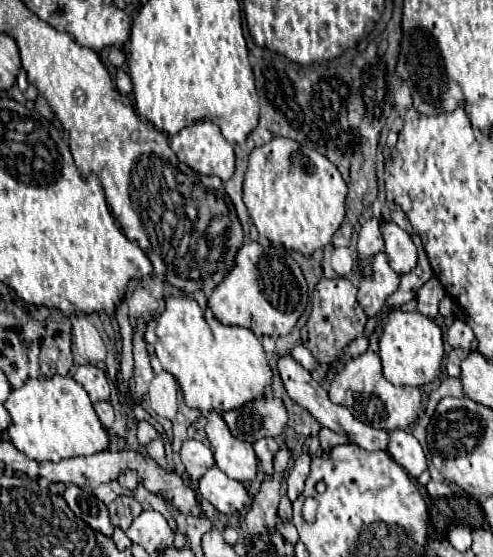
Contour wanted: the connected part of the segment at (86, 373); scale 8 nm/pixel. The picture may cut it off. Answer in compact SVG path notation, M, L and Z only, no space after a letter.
M86 364L86 366L78 366L78 370L74 372L72 378L86 388L92 404L96 404L100 400L108 400L110 386L108 386L108 380L106 380L104 370L96 368L92 364Z

